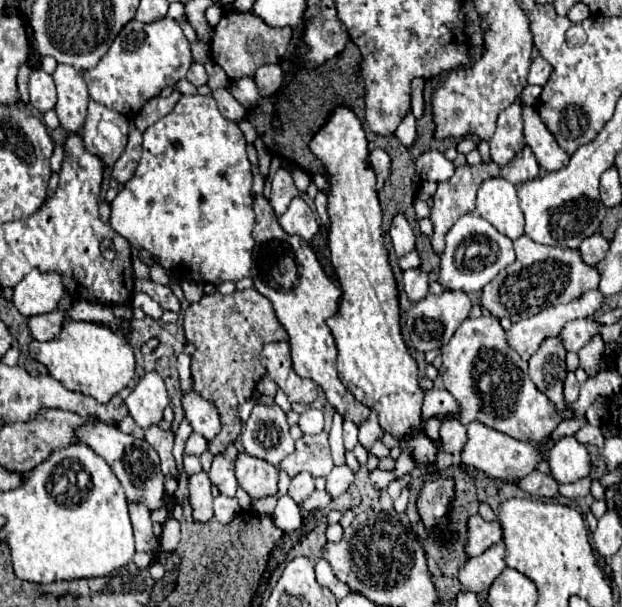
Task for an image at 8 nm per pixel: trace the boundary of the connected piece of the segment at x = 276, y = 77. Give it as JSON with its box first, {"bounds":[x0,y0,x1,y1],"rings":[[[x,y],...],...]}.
{"bounds":[254,65,284,97],"rings":[[[262,65],[254,75],[254,81],[262,97],[274,95],[280,89],[282,79],[284,79],[284,71],[280,65]]]}

